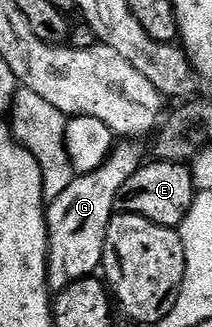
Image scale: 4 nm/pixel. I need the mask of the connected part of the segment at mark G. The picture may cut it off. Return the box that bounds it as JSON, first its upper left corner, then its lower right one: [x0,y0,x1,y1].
[45,168,117,293]

